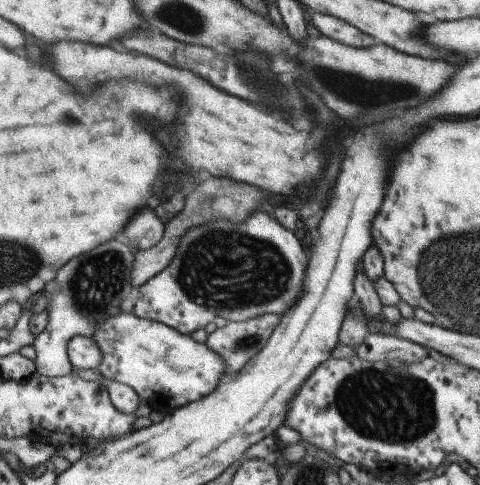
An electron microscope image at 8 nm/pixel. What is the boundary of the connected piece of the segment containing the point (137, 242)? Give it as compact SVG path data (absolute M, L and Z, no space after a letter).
M150 210L142 212L142 216L134 218L124 234L134 240L134 246L138 248L152 248L154 244L158 244L162 240L162 234L164 234L164 226L162 222L154 216L154 212L150 214Z

